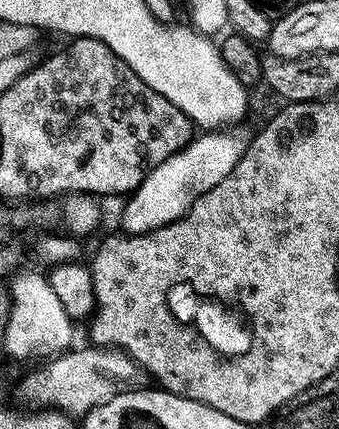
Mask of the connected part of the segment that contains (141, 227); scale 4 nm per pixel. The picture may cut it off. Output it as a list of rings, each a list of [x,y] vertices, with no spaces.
[[[231,131],[202,132],[200,135],[194,136],[193,140],[171,159],[167,159],[159,167],[155,167],[149,172],[148,176],[143,179],[143,183],[128,194],[126,201],[129,202],[126,203],[125,210],[121,213],[121,225],[125,228],[122,230],[129,235],[150,233],[152,229],[175,223],[201,196],[207,191],[211,191],[211,187],[215,187],[215,183],[223,183],[223,179],[227,179],[227,175],[231,175],[235,163],[239,163],[239,159],[245,154],[247,144],[246,138],[243,139],[239,134],[229,132]]]

